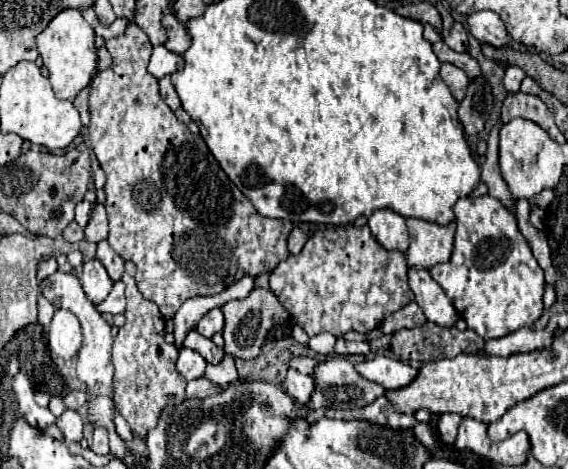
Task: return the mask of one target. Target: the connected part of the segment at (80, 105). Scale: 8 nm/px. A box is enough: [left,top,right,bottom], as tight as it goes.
[73,87,89,127]

